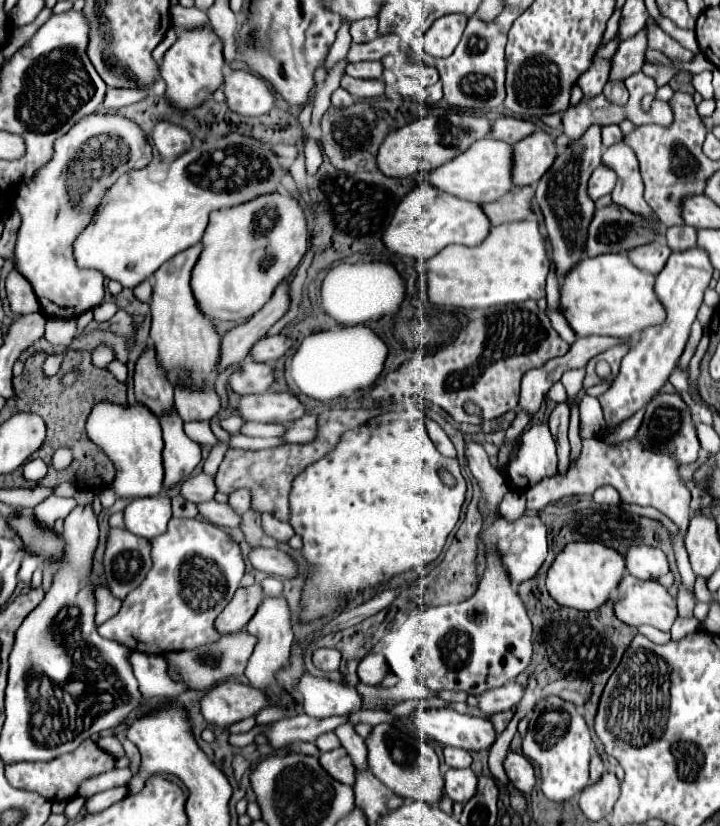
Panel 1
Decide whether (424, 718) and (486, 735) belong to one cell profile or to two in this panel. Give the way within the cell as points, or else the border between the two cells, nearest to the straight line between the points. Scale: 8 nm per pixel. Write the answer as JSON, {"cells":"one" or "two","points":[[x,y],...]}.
{"cells":"one","points":[[481,733]]}

